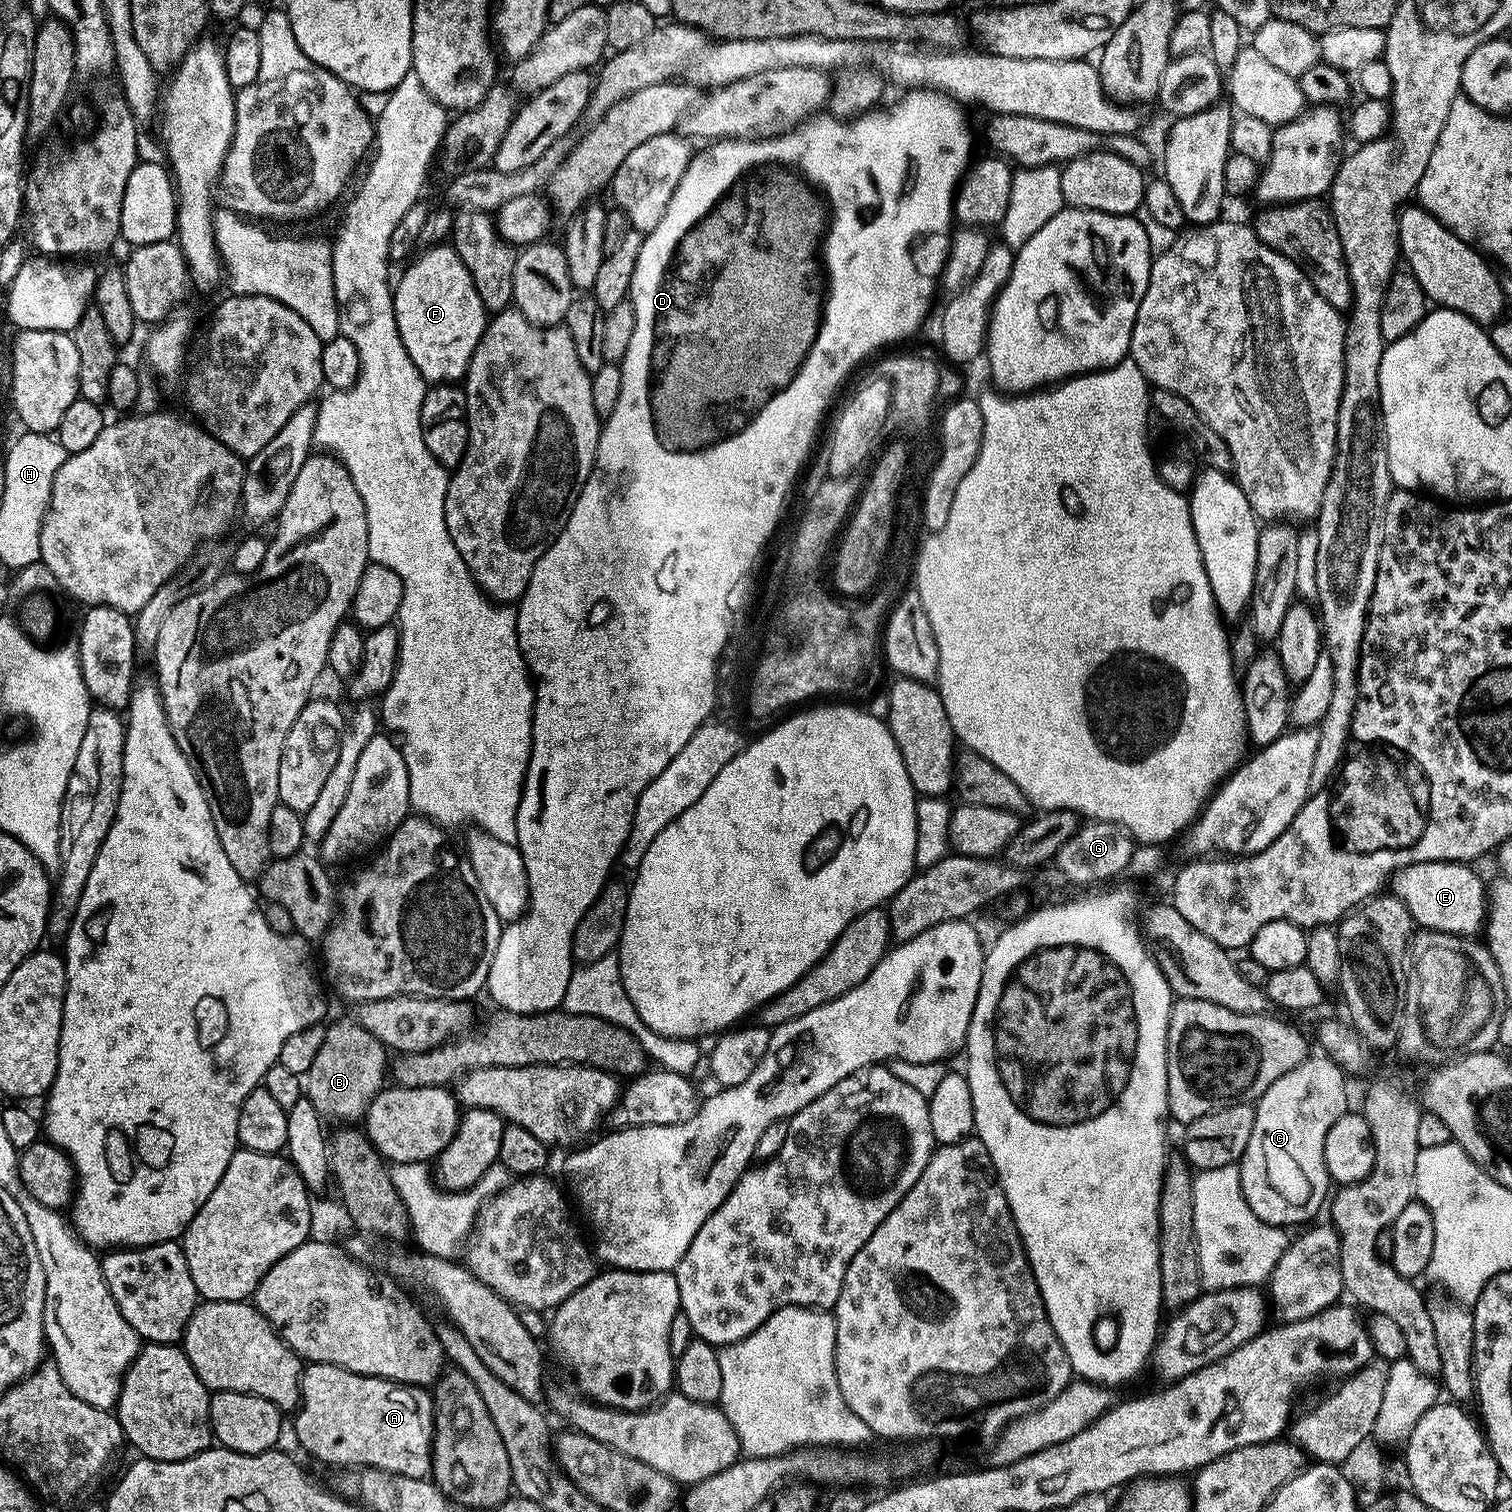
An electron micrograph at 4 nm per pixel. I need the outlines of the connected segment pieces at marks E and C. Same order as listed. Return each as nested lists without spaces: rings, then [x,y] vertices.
[[[1435,860],[1399,868],[1390,877],[1390,892],[1406,906],[1413,921],[1429,932],[1475,937],[1476,931],[1485,927],[1489,897],[1486,880],[1467,863]]]
[[[1316,1054],[1309,1055],[1308,1059],[1303,1060],[1301,1064],[1298,1066],[1294,1066],[1294,1070],[1290,1070],[1286,1074],[1282,1074],[1282,1078],[1278,1078],[1278,1082],[1274,1082],[1274,1086],[1270,1086],[1265,1092],[1263,1092],[1260,1096],[1260,1099],[1255,1101],[1256,1105],[1256,1113],[1254,1114],[1254,1130],[1250,1133],[1250,1142],[1246,1146],[1246,1150],[1242,1154],[1242,1158],[1238,1162],[1238,1167],[1240,1169],[1240,1181],[1242,1182],[1242,1194],[1246,1198],[1246,1202],[1250,1206],[1250,1210],[1254,1210],[1254,1214],[1258,1214],[1258,1218],[1262,1218],[1262,1222],[1266,1222],[1267,1224],[1279,1224],[1281,1226],[1289,1226],[1288,1224],[1304,1224],[1307,1225],[1309,1222],[1307,1220],[1312,1220],[1316,1215],[1320,1212],[1320,1207],[1325,1207],[1326,1201],[1329,1199],[1330,1191],[1328,1192],[1328,1184],[1330,1185],[1330,1177],[1328,1171],[1326,1170],[1326,1158],[1324,1157],[1324,1151],[1326,1150],[1326,1134],[1330,1130],[1330,1126],[1334,1126],[1334,1122],[1338,1122],[1338,1118],[1342,1118],[1342,1114],[1344,1112],[1349,1111],[1350,1104],[1348,1104],[1348,1084],[1344,1079],[1346,1079],[1346,1073],[1344,1069],[1339,1068],[1338,1065],[1331,1060],[1327,1055],[1319,1054],[1320,1056],[1316,1056]]]

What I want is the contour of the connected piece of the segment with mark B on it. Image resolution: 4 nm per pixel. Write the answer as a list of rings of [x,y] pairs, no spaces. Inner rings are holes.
[[[355,1019],[329,1023],[327,1029],[322,1050],[318,1050],[318,1058],[314,1058],[314,1066],[310,1066],[302,1088],[306,1099],[314,1102],[314,1110],[325,1121],[356,1122],[368,1111],[368,1104],[380,1093],[380,1089],[385,1087],[390,1052]]]

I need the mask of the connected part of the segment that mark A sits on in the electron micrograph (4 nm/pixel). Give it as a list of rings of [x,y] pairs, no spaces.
[[[309,1363],[300,1373],[300,1406],[294,1413],[294,1419],[297,1442],[314,1459],[321,1460],[324,1464],[333,1464],[336,1470],[377,1468],[419,1480],[431,1473],[434,1400],[425,1389],[354,1374],[342,1366]]]

